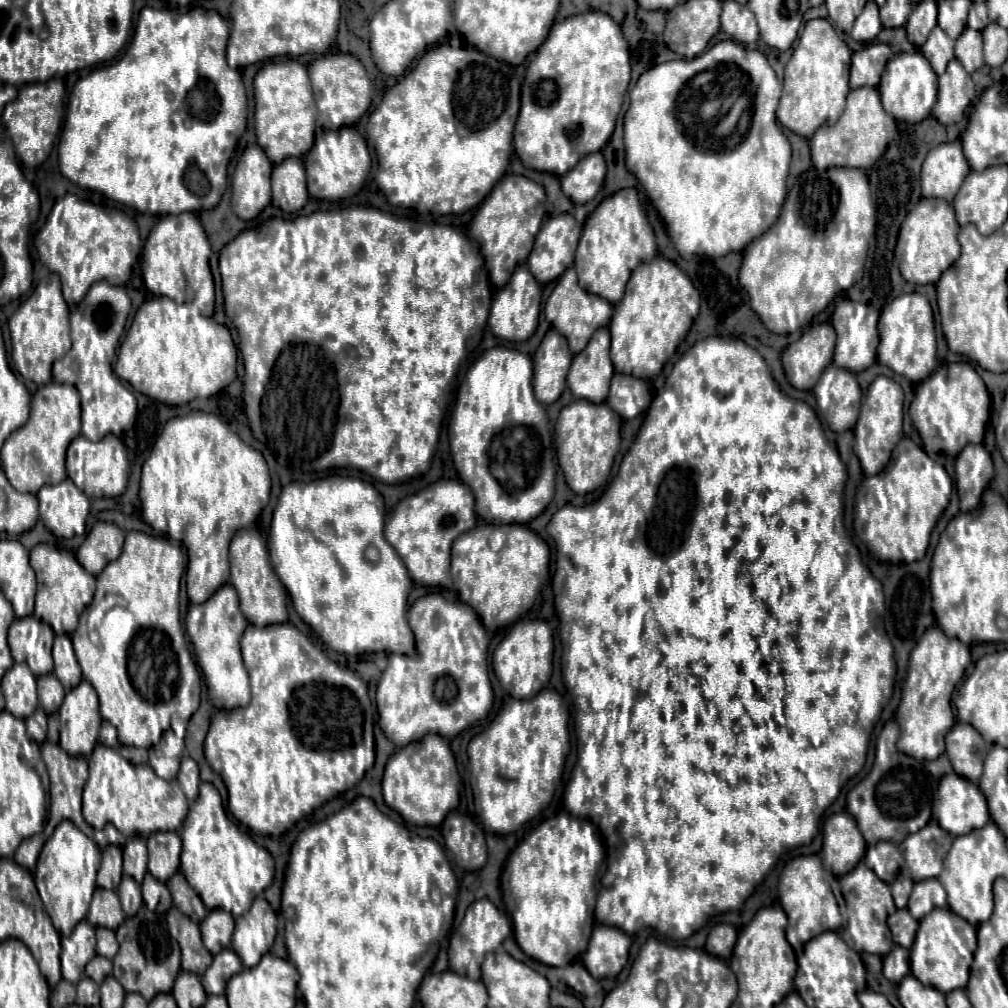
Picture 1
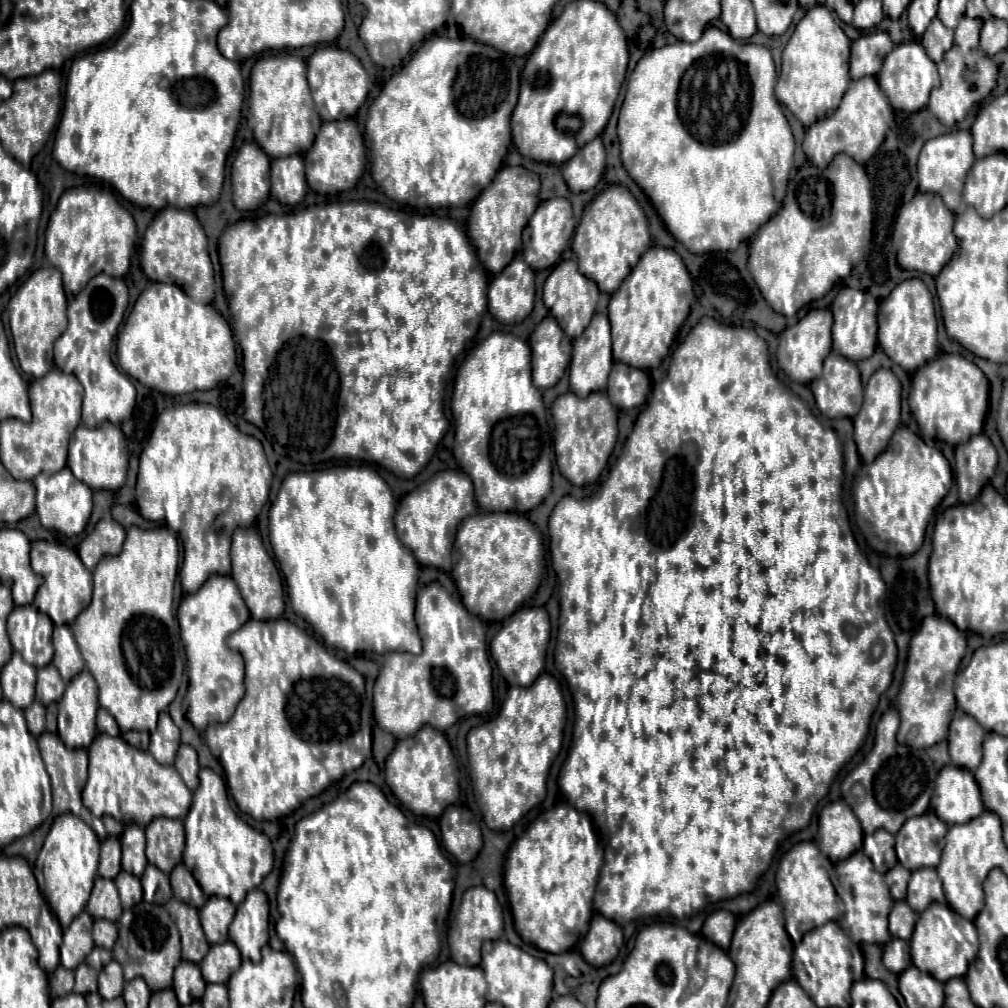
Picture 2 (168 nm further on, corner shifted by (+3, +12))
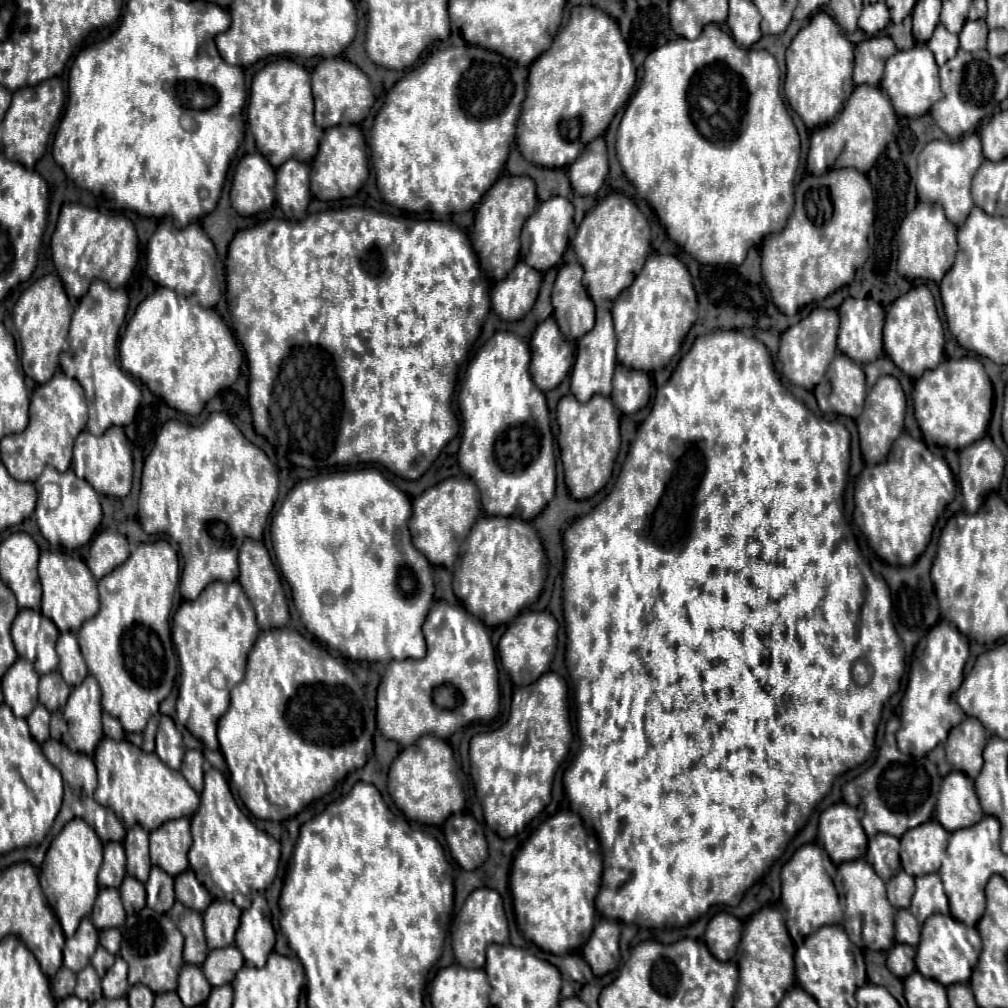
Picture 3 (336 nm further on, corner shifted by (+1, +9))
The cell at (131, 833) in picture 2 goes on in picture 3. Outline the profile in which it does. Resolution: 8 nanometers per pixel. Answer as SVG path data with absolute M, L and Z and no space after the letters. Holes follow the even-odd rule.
M140 825L128 829L128 835L124 839L126 849L126 873L130 877L136 877L138 881L146 881L150 875L150 855L148 855L148 831Z

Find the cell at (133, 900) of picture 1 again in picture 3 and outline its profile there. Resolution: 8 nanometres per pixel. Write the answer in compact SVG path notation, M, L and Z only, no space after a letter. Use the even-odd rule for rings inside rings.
M126 877L118 891L120 891L122 903L124 903L124 909L126 909L128 915L138 913L146 905L146 889L138 879Z

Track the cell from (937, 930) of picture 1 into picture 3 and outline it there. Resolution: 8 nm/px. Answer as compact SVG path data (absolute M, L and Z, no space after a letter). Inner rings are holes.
M932 915L922 925L920 945L916 949L916 967L924 977L930 977L942 985L968 983L974 965L978 963L982 941L975 927L968 927L950 915Z

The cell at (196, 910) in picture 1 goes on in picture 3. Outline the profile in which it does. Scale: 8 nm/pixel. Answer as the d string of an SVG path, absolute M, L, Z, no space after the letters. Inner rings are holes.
M190 869L184 871L182 875L178 875L174 879L174 883L176 883L176 899L180 903L184 903L186 907L196 909L196 911L202 913L212 903L210 893L206 893L204 887L198 885L198 879Z

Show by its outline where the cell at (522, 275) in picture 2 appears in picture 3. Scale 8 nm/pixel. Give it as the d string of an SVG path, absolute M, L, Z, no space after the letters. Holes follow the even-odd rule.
M520 261L492 291L492 309L506 321L522 319L534 305L542 273Z

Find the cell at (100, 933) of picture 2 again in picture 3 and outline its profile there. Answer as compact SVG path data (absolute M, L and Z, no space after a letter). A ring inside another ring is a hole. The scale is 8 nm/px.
M104 929L100 933L100 945L104 949L108 949L112 955L116 955L120 951L120 931L118 929Z

